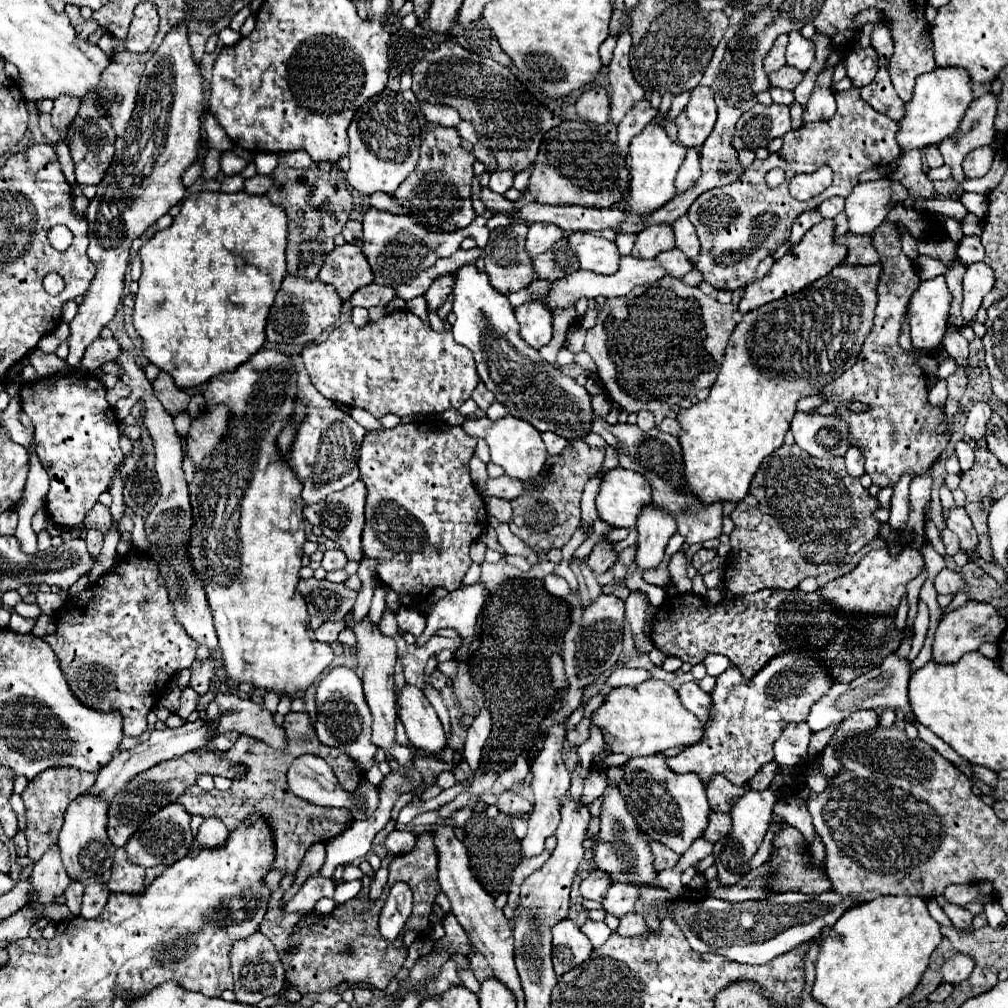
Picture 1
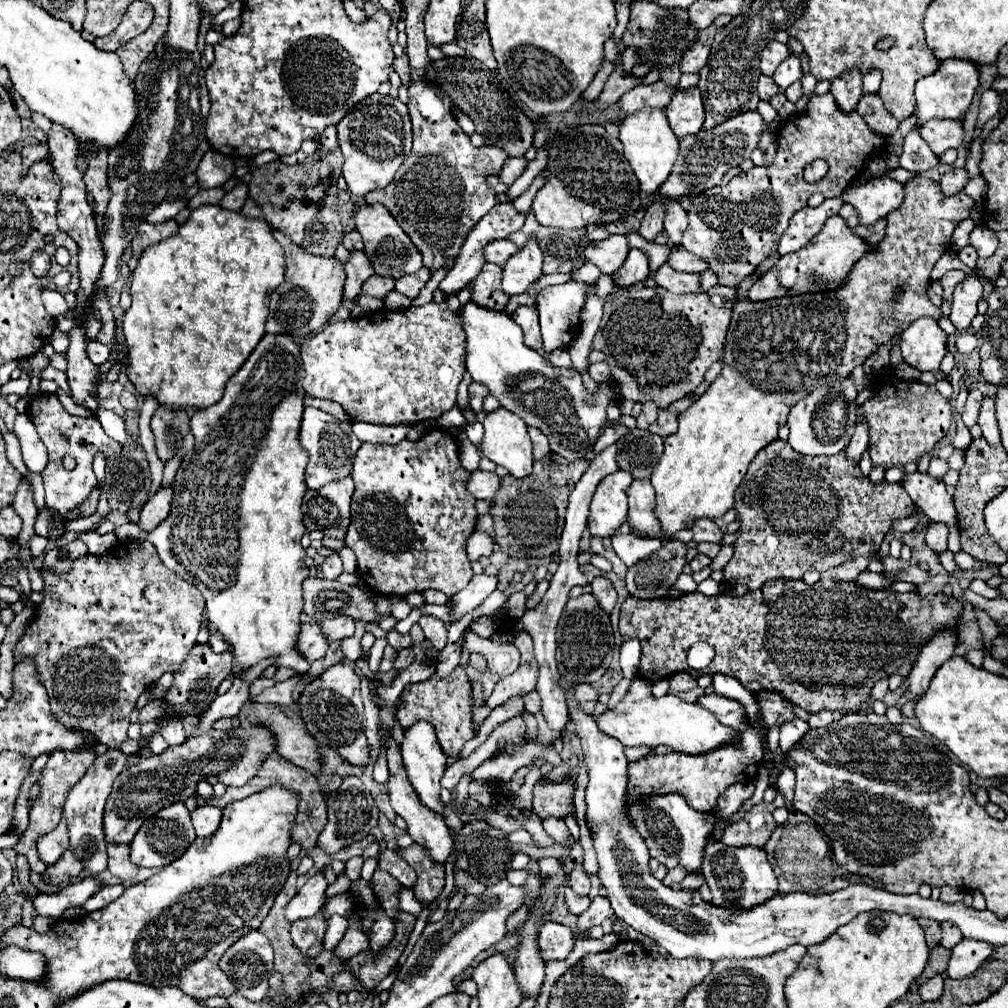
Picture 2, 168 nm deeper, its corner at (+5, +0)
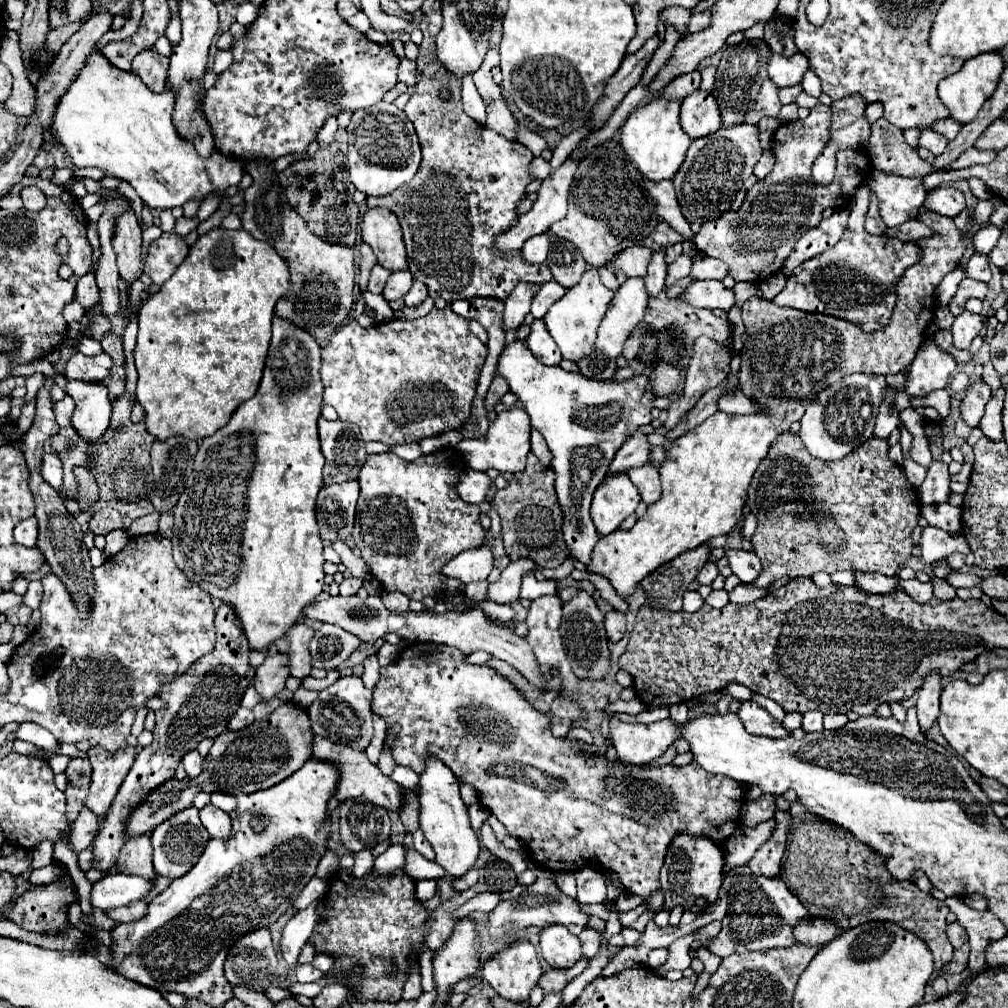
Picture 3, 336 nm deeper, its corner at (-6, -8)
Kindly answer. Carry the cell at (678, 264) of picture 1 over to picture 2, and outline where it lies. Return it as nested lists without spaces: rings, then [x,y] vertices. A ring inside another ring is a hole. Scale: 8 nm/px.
[[[672,247],[666,263],[672,265],[672,269],[684,271],[684,273],[702,273],[704,269],[708,269],[708,265],[704,261],[700,261],[696,255],[688,253],[684,247]]]

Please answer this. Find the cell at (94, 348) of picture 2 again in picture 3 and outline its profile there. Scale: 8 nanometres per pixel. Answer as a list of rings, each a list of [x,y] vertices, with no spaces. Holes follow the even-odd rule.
[[[75,353],[65,365],[67,379],[81,379],[81,381],[103,381],[111,371],[111,357],[107,353],[87,357],[83,353]]]

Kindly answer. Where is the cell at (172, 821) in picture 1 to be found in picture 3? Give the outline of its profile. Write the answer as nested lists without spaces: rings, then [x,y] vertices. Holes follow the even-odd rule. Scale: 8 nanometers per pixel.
[[[187,807],[179,813],[175,813],[175,817],[169,817],[151,833],[155,873],[161,877],[169,877],[169,879],[183,877],[199,861],[209,839],[211,837],[207,833],[207,829],[203,829],[203,823],[199,821],[199,811],[195,807]]]

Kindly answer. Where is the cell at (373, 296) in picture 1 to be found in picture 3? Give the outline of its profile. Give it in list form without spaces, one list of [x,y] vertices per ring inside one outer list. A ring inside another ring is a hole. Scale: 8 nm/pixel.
[[[405,269],[405,271],[395,271],[391,273],[387,285],[385,285],[385,291],[383,291],[383,297],[385,299],[399,299],[399,297],[405,297],[407,291],[411,289],[413,285],[413,277],[411,273]]]

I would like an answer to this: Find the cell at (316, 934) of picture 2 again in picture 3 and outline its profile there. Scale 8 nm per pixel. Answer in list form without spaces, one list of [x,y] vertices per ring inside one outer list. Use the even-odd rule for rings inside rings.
[[[307,963],[307,965],[297,965],[297,967],[295,967],[295,975],[297,975],[297,981],[299,981],[299,983],[315,983],[315,981],[319,981],[319,979],[323,977],[323,973],[317,971],[311,963]]]

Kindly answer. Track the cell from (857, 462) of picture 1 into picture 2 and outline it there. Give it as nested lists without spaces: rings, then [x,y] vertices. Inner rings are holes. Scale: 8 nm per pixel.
[[[858,423],[858,425],[856,425],[856,431],[854,431],[854,435],[852,435],[852,441],[850,441],[848,447],[846,447],[846,457],[848,457],[848,461],[858,463],[860,457],[862,457],[862,453],[864,453],[866,449],[868,449],[868,427],[862,425],[862,423]]]

